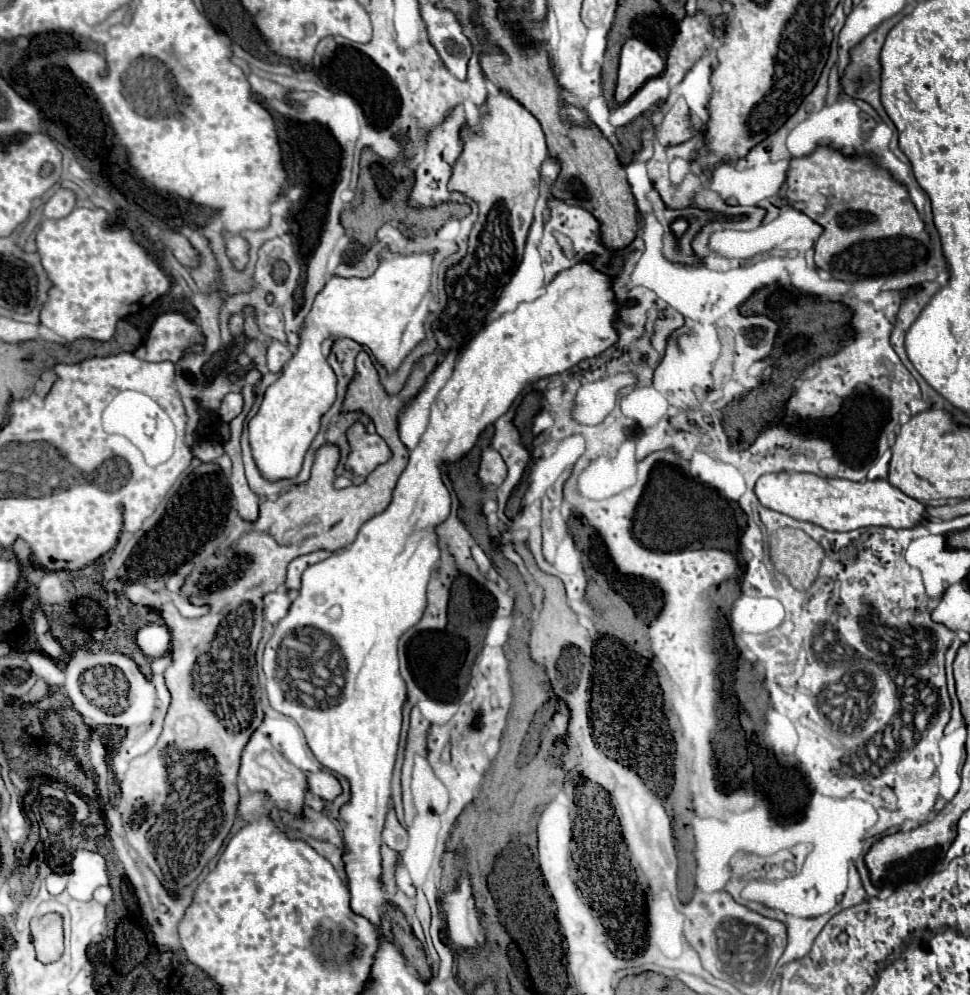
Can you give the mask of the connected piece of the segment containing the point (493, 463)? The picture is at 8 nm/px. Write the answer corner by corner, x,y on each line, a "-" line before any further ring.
485,448
481,452
481,464
477,474
485,486
499,486
507,476
507,466
499,452
495,452
493,448

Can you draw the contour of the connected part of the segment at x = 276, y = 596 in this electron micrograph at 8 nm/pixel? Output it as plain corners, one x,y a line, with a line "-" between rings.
277,590
271,594
265,594
263,598
263,616
265,620
271,620
271,624
277,624
289,610
291,598
285,590

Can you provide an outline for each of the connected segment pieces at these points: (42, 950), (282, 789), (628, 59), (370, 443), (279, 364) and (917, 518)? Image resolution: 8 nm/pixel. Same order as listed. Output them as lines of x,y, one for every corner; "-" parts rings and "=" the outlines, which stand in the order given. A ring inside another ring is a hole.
47,914
31,922
31,942
37,960
43,964
55,962
63,954
63,926
59,914
=
255,730
249,738
249,742
245,744
245,750
241,754
241,766
239,766
239,776
245,780
245,788
247,790
257,790
257,792
265,792
277,808
281,810
289,810
299,814
303,808
303,798
307,794
307,776
295,768
279,750
275,750
271,746
271,742
267,740
267,736
263,736
259,730
=
637,38
628,39
621,50
619,80
615,90
617,104
627,102
649,78
665,70
665,60
651,46
=
363,424
351,426
347,436
351,442
351,456
347,460
347,468
351,468
353,474
369,474
379,464
391,458
391,450
385,440
377,434
367,434
=
269,340
269,344
267,344
267,368
271,372
279,372
291,356
293,354
287,348
287,344
281,344
277,340
=
779,472
779,474
763,474
755,484
757,500
775,512
787,514
795,520
813,522
825,530
835,532
849,532
867,526
891,526
891,528
913,528
925,518
925,506
909,496
905,496
899,488
891,486
887,480
841,480
841,478
821,478
817,474
803,474
803,472

